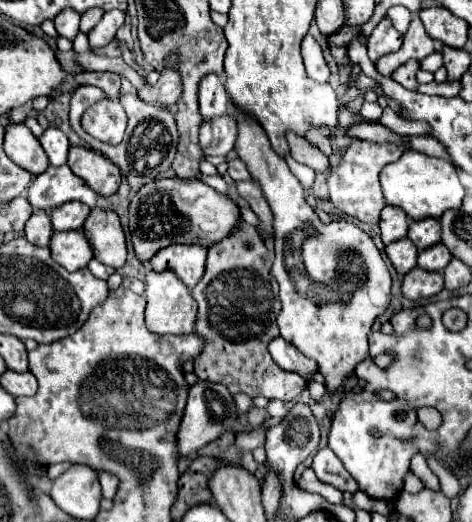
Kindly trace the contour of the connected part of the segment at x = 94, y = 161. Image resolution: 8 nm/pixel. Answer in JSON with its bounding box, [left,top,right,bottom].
[69,146,121,196]

